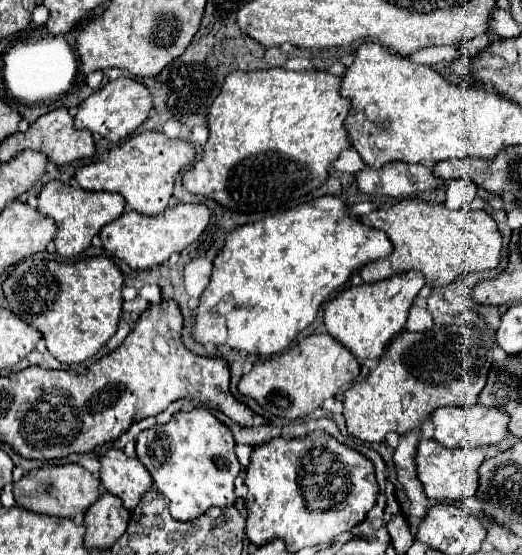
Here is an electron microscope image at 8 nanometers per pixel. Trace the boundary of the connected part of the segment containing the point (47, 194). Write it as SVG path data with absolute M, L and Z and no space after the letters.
M50 180L42 186L42 192L38 196L38 210L44 216L50 216L58 226L54 236L56 252L64 258L74 258L90 246L92 236L96 236L102 226L116 220L124 212L124 198L112 192L88 192L60 180Z

